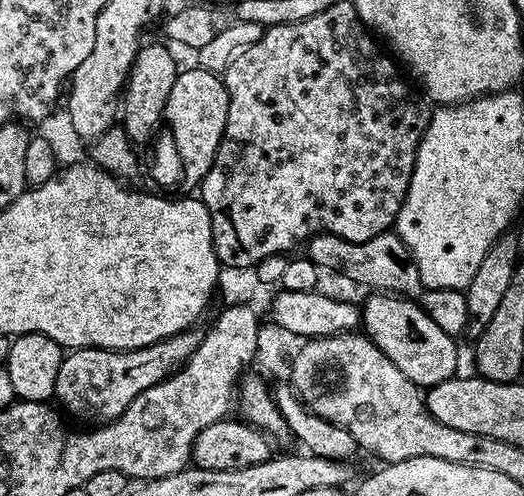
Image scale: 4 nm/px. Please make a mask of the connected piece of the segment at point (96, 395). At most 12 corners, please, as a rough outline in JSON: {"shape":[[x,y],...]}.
{"shape":[[189,330],[136,350],[72,349],[58,405],[113,421],[203,343]]}

